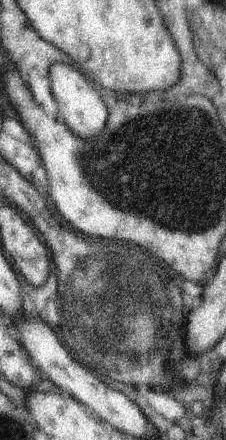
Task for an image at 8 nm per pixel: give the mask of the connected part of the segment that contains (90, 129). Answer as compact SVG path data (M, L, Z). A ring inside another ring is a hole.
M57 62L49 70L50 88L53 98L58 105L59 120L66 125L67 129L77 137L84 140L92 140L100 136L107 125L109 117L109 106L103 101L101 91L94 83L84 76L79 68L72 64Z

